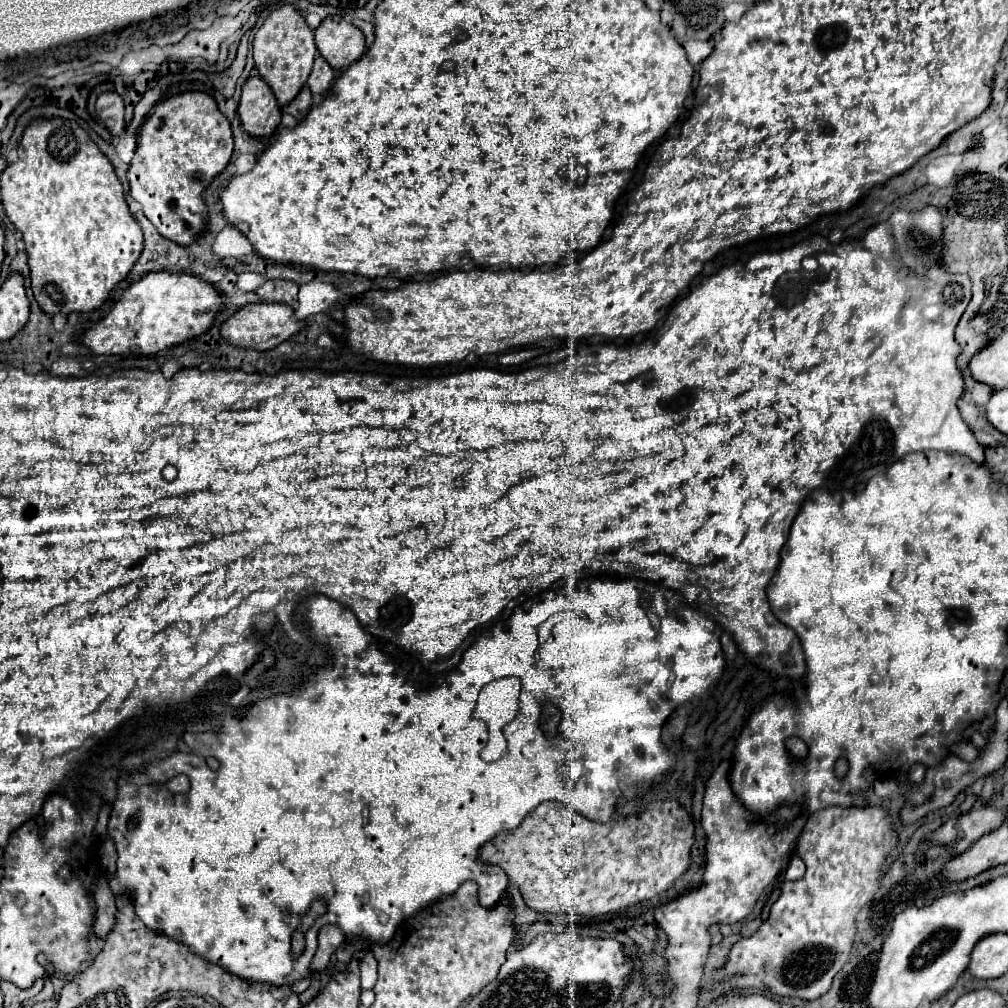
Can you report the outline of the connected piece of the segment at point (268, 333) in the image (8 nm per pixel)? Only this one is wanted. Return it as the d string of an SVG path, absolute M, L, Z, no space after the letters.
M254 303L254 305L246 305L240 311L236 311L220 329L222 337L226 337L232 345L238 347L248 347L248 349L256 349L256 351L268 351L272 347L276 347L278 343L290 339L292 335L300 333L306 327L306 323L302 319L294 317L294 309L280 303Z

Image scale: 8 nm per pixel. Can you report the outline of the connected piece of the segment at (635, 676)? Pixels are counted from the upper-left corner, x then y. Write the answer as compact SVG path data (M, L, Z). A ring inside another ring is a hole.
M598 575L598 577L592 577L592 579L574 581L572 585L562 587L562 589L556 589L556 591L544 591L544 593L540 593L540 595L536 595L536 597L524 601L520 607L516 607L516 611L514 611L504 623L498 623L496 627L484 631L484 633L472 643L472 647L468 647L468 649L464 651L460 665L448 675L448 679L446 679L442 685L430 687L430 689L420 689L414 681L406 681L408 669L402 671L402 669L394 663L394 659L388 657L388 655L380 649L378 639L376 639L374 635L364 633L364 631L360 629L360 625L358 625L354 613L348 611L342 603L332 601L332 599L328 599L328 597L312 595L312 599L306 599L306 601L300 605L300 615L308 621L308 625L310 625L310 635L316 637L316 639L320 639L320 643L328 643L328 647L332 649L332 653L334 653L332 665L320 669L320 671L318 671L318 675L320 675L318 681L308 681L308 683L304 685L302 691L294 691L294 693L290 693L290 695L286 695L286 697L282 697L282 695L280 695L280 697L270 697L270 699L264 699L264 701L260 701L258 705L254 705L254 707L248 709L238 709L236 711L228 709L228 711L224 711L222 715L216 717L222 720L222 726L214 732L205 732L202 733L202 735L187 732L186 735L184 735L184 741L187 746L192 749L192 753L173 753L172 757L166 759L166 761L156 761L156 763L152 763L152 765L146 769L146 773L128 775L126 781L124 781L124 783L120 785L120 789L118 789L118 803L116 803L116 815L118 815L118 871L116 871L114 877L110 877L110 887L112 887L112 891L114 891L114 893L132 893L132 899L134 899L138 917L140 917L148 927L152 927L154 931L160 931L160 933L164 933L164 935L168 935L168 937L174 937L174 939L178 939L178 941L184 941L184 945L188 945L192 951L204 955L206 959L212 959L212 963L220 963L224 969L228 969L228 971L236 973L236 975L240 975L242 979L264 981L264 983L272 983L272 985L276 985L276 987L280 987L280 985L292 985L292 983L296 983L296 981L300 981L302 977L308 975L308 965L310 965L310 961L312 961L312 957L314 957L314 953L316 953L316 947L318 947L318 931L320 931L324 919L316 919L314 925L304 933L306 947L308 947L308 959L302 959L302 957L300 957L300 959L294 959L294 957L292 957L292 945L290 945L290 941L292 941L292 933L298 929L298 925L300 925L300 921L302 921L302 915L310 909L310 905L312 905L314 899L320 899L320 897L326 899L326 903L328 903L326 923L336 923L338 927L342 927L342 931L346 933L346 937L358 937L358 935L362 935L364 939L376 941L376 943L388 943L388 941L392 939L392 935L396 933L396 927L398 927L398 923L400 923L402 919L406 919L410 913L414 915L414 913L420 911L422 907L428 907L430 903L434 903L434 901L436 901L438 897L442 897L442 895L452 895L452 893L456 893L456 889L458 889L464 881L476 881L476 883L478 883L478 903L480 903L482 907L494 907L494 905L500 901L500 897L502 897L502 893L504 893L508 881L506 881L506 873L504 873L504 871L494 871L494 865L486 865L484 861L480 861L480 857L478 857L480 847L482 847L486 841L490 841L494 835L498 835L498 833L502 833L502 831L512 831L514 827L518 827L520 821L524 821L524 817L526 817L536 805L540 805L542 801L558 801L558 803L568 805L568 807L574 809L576 813L584 815L586 819L592 819L592 821L608 821L610 815L612 815L612 811L614 811L614 805L616 805L616 803L620 803L620 801L624 801L624 799L628 799L628 797L638 795L638 793L642 791L642 787L648 787L648 783L658 781L662 773L670 771L672 757L670 757L670 753L666 751L664 743L660 741L660 727L664 725L666 717L668 717L678 705L682 705L682 703L686 703L686 701L690 701L690 699L706 697L706 695L712 691L712 685L718 681L718 677L722 675L722 669L724 669L724 654L720 642L721 635L724 632L723 627L712 619L712 615L688 607L688 605L684 603L684 599L680 599L680 595L676 595L674 591L664 591L662 587L656 587L656 585L646 583L646 581L642 581L642 579L608 579L608 575ZM644 593L650 595L650 605L648 605L648 607L646 607L646 603L644 603L644 601L646 601ZM556 623L558 623L558 639L546 641L546 643L542 645L540 639L538 639L539 627L544 625L544 633L546 633L546 630L556 630ZM510 675L518 675L518 677L522 679L522 703L520 703L520 711L518 711L518 715L514 717L514 721L510 721L510 723L504 727L504 737L506 737L506 741L508 741L508 751L506 751L506 755L500 757L498 761L486 763L486 761L482 761L482 755L480 755L478 751L482 751L482 749L486 747L486 741L488 741L488 725L486 725L486 721L476 719L476 717L472 715L472 711L475 709L478 693L480 693L480 689L482 689L484 685L488 685L490 681L502 679L502 677L510 677ZM206 757L216 757L218 763L220 763L220 767L218 767L216 771L212 771L212 769L208 767L208 763L206 763ZM568 761L580 761L580 763L582 763L582 769L584 769L574 789L570 789L570 787L568 787L568 781L562 777L564 763L568 763ZM180 773L184 773L184 775L190 779L190 791L188 791L188 793L170 793L170 791L164 787L164 783L166 783L168 779L180 775ZM130 819L136 819L136 827L134 827L134 829L128 829L128 821L130 821Z

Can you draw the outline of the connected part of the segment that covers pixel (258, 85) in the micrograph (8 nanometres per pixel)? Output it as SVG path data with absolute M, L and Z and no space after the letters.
M252 77L244 83L238 115L242 129L252 137L270 137L276 131L282 111L264 79Z

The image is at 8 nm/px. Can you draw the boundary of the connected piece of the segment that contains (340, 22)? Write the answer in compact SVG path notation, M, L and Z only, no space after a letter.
M342 15L326 17L314 29L318 53L330 63L334 71L344 71L364 53L364 35L358 27L348 23Z

